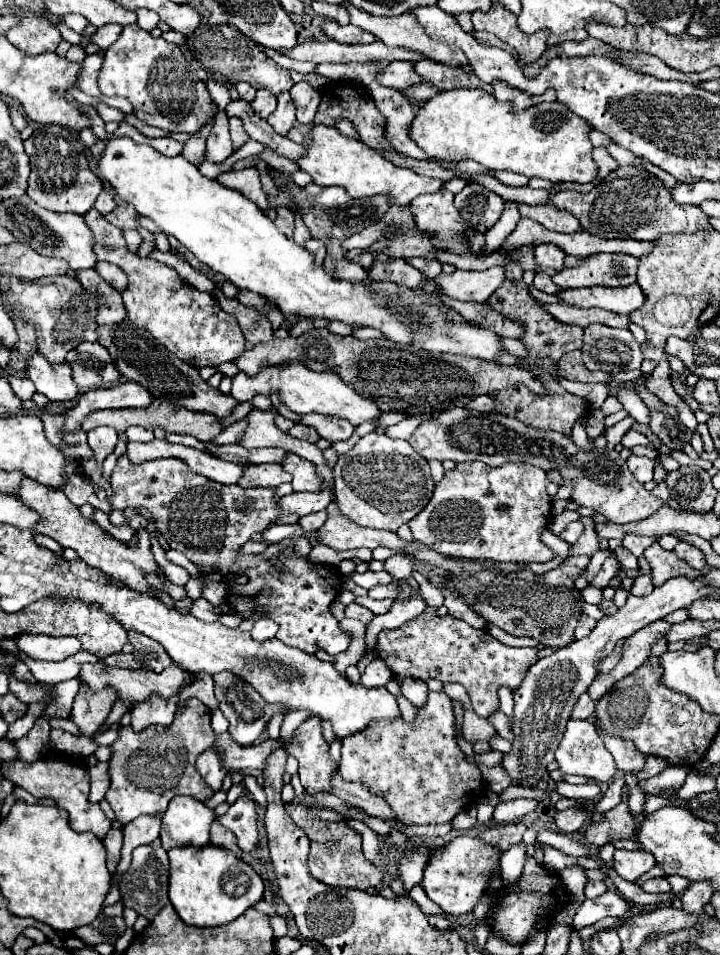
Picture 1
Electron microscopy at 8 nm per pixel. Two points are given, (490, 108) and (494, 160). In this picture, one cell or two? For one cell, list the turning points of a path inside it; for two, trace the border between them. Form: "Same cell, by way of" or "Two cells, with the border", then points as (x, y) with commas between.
Same cell, by way of (490, 133)

